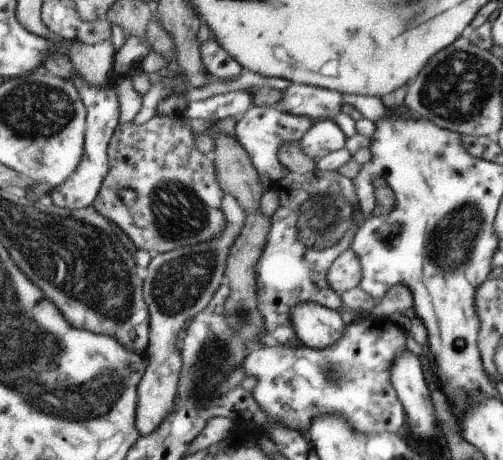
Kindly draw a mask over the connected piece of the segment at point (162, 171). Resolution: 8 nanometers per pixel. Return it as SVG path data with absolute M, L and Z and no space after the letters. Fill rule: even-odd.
M176 113L176 115L164 115L154 116L154 119L150 119L146 125L136 125L136 123L126 123L126 125L119 125L116 129L114 137L112 137L111 146L109 147L109 155L111 156L111 170L108 172L107 178L104 179L104 185L100 191L99 197L93 203L94 207L112 220L117 226L119 226L133 241L137 249L144 249L152 254L152 257L160 253L171 252L175 249L182 249L183 247L194 247L198 243L206 243L214 237L218 237L224 229L226 229L226 215L222 211L222 199L224 199L225 193L218 183L218 171L213 160L213 156L209 151L204 151L196 145L196 136L188 119L184 113ZM122 189L133 189L137 194L137 198L134 203L126 203L122 197L120 197L120 191Z

